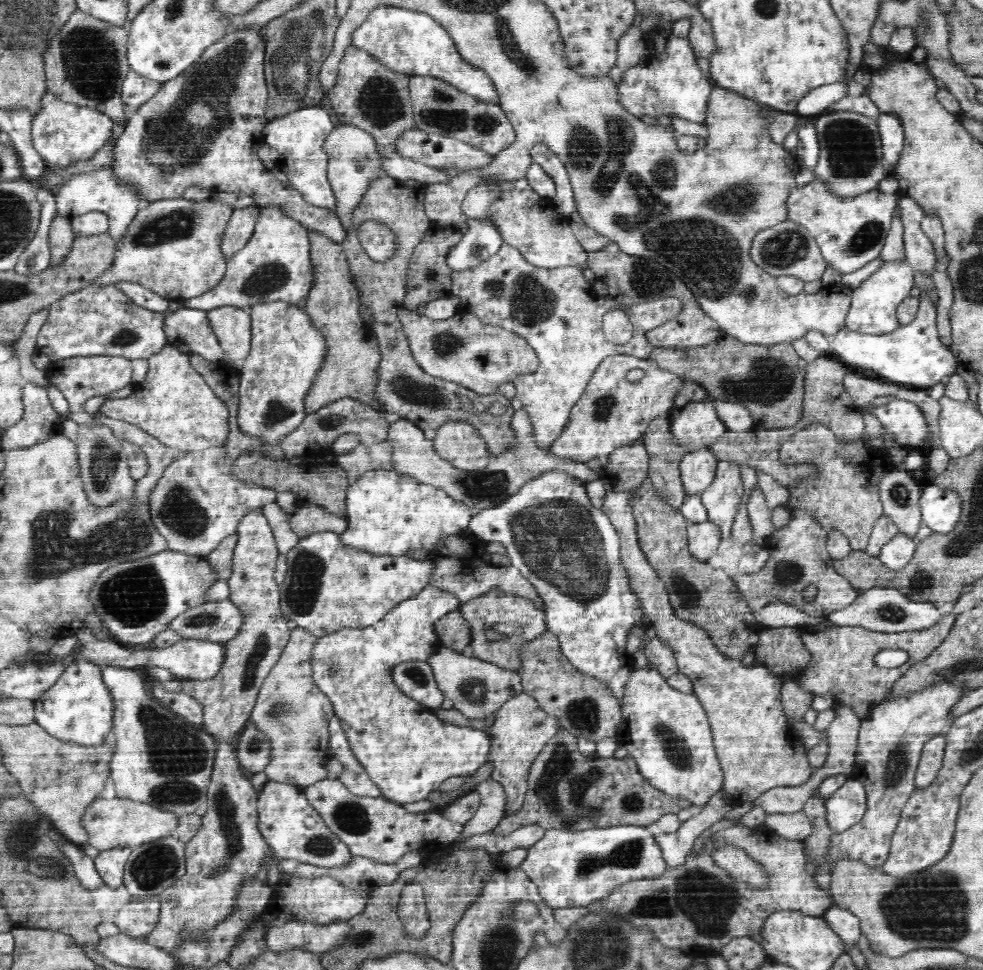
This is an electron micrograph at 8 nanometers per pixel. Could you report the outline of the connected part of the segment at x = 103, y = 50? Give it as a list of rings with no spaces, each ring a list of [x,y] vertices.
[[[74,10],[70,20],[50,40],[43,55],[47,92],[68,104],[96,109],[113,119],[115,124],[127,120],[120,96],[122,82],[130,70],[128,63],[128,25],[106,23],[81,10]]]

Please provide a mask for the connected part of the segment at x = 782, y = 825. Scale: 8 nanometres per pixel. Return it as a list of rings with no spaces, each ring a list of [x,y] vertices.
[[[802,811],[791,815],[767,813],[764,825],[772,829],[776,834],[783,836],[786,840],[804,841],[812,832],[810,819],[806,814],[802,814]]]

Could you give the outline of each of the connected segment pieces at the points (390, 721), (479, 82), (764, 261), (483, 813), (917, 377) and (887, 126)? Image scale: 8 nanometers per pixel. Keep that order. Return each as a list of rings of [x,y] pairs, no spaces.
[[[426,586],[416,594],[400,601],[382,620],[366,628],[340,628],[336,632],[318,637],[312,648],[312,677],[314,684],[326,695],[333,711],[341,720],[352,752],[366,769],[372,782],[381,790],[382,796],[400,805],[418,802],[439,791],[440,784],[450,776],[467,776],[486,764],[491,740],[486,732],[448,724],[440,720],[434,711],[420,701],[412,700],[392,681],[392,669],[400,663],[430,658],[442,647],[435,622],[442,616],[457,610],[460,601],[448,591]]]
[[[380,5],[370,12],[364,24],[360,24],[357,30],[352,32],[352,44],[359,50],[372,54],[372,57],[376,57],[380,61],[380,65],[384,65],[384,67],[388,67],[394,72],[402,72],[412,77],[416,75],[431,76],[445,80],[458,90],[470,96],[475,96],[478,100],[499,104],[499,94],[492,84],[492,79],[488,78],[484,71],[465,63],[462,56],[457,52],[456,45],[448,31],[438,24],[436,19],[426,13],[406,10],[392,5]]]
[[[788,219],[760,231],[752,241],[750,253],[754,264],[773,277],[794,276],[806,283],[820,280],[827,269],[820,247],[808,229]]]
[[[486,779],[474,789],[480,793],[480,806],[476,814],[463,824],[463,834],[452,845],[462,844],[470,836],[491,832],[497,824],[506,816],[506,798],[503,797],[501,786],[495,781]]]
[[[922,291],[918,314],[906,326],[899,325],[896,330],[880,335],[849,331],[845,328],[839,330],[833,340],[834,357],[851,369],[857,366],[868,368],[880,378],[906,386],[922,386],[922,389],[928,389],[943,382],[948,376],[961,370],[950,348],[942,345],[938,339],[936,308],[930,294]]]
[[[880,113],[880,116],[876,118],[876,123],[878,123],[882,141],[884,160],[887,164],[894,166],[904,148],[904,127],[894,113]]]

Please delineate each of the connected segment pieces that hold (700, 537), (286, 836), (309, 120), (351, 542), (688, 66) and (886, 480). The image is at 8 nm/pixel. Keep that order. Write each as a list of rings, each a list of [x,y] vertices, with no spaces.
[[[706,520],[688,525],[688,549],[696,560],[707,562],[716,554],[722,541],[721,531],[716,524]]]
[[[269,780],[257,800],[259,831],[279,859],[294,859],[314,866],[338,868],[351,863],[347,844],[324,824],[319,812],[308,802],[304,787]]]
[[[308,105],[296,112],[272,119],[264,128],[265,142],[272,148],[276,148],[279,154],[275,166],[286,174],[288,183],[296,187],[306,203],[322,207],[324,210],[328,210],[329,214],[335,214],[336,198],[327,177],[328,155],[324,152],[324,140],[334,128],[334,124],[330,121],[330,114],[322,105]]]
[[[393,470],[367,471],[346,490],[348,528],[340,534],[346,549],[376,556],[404,556],[416,551],[419,557],[433,553],[444,537],[464,532],[471,519],[470,507],[454,500],[441,488],[421,484]]]
[[[670,34],[666,39],[666,60],[659,61],[651,54],[648,60],[622,73],[621,82],[615,84],[619,91],[619,103],[637,117],[645,114],[651,117],[676,115],[690,122],[704,124],[708,97],[714,84],[698,68],[697,57],[688,37]]]
[[[893,470],[887,472],[880,482],[880,502],[882,503],[882,511],[898,526],[899,533],[908,537],[916,538],[920,526],[923,524],[921,520],[921,508],[919,498],[921,497],[921,489],[923,484],[917,482],[916,474],[908,474],[904,470]]]

